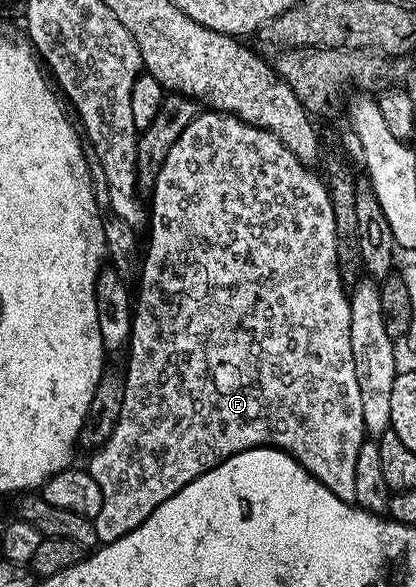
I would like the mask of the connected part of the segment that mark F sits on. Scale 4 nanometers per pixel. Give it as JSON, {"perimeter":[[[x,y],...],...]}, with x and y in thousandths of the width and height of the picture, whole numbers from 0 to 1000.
{"perimeter":[[[478,189],[476,196],[457,206],[452,221],[442,221],[442,228],[433,228],[433,235],[423,235],[413,256],[404,256],[404,269],[394,269],[394,283],[385,283],[385,296],[365,322],[370,342],[363,348],[358,342],[356,348],[361,417],[353,419],[351,429],[346,422],[346,441],[337,450],[337,475],[329,479],[329,484],[334,482],[332,497],[327,491],[327,516],[320,520],[322,554],[313,564],[308,588],[313,615],[305,617],[303,627],[298,625],[303,656],[298,658],[298,685],[288,692],[288,712],[264,744],[231,765],[219,775],[226,779],[219,780],[216,790],[212,789],[212,802],[221,807],[221,814],[231,814],[231,828],[240,828],[240,842],[245,843],[240,876],[231,876],[224,888],[238,928],[279,923],[279,917],[308,910],[320,899],[346,891],[365,876],[365,869],[375,869],[375,862],[385,862],[385,855],[421,845],[445,825],[462,821],[502,797],[514,797],[529,787],[538,787],[558,773],[577,773],[599,763],[671,763],[675,770],[690,770],[692,775],[704,777],[712,787],[721,787],[721,794],[731,794],[731,801],[740,801],[740,807],[750,807],[772,825],[788,828],[788,835],[798,835],[798,842],[808,842],[808,848],[834,855],[849,853],[856,842],[856,773],[865,770],[870,751],[882,748],[885,738],[875,726],[875,705],[865,698],[865,658],[856,658],[856,617],[846,603],[846,569],[841,567],[841,506],[834,486],[822,480],[808,440],[808,371],[793,342],[793,324],[784,319],[776,302],[767,295],[762,300],[755,291],[752,284],[726,279],[721,269],[712,269],[712,262],[702,262],[702,256],[692,256],[692,249],[683,249],[683,242],[673,242],[673,235],[663,235],[644,221],[606,215],[548,191]]]}

